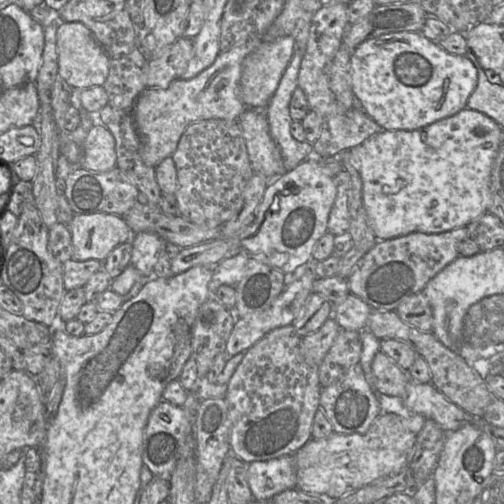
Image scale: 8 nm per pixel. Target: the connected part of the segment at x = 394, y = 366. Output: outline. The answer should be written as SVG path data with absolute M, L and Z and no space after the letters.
M379 350L372 362L376 393L403 398L409 381L406 371L383 351Z

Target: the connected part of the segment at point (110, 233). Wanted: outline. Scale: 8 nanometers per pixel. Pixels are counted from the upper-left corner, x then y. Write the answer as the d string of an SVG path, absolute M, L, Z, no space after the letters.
M108 213L75 214L69 226L72 235L72 259L103 262L120 244L134 236L125 220Z

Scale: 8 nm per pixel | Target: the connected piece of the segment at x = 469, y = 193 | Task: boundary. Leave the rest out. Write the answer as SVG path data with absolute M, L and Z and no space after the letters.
M464 108L455 115L419 130L381 130L348 152L351 165L362 180L362 200L378 241L414 232L439 234L469 223L490 206L491 171L503 128L482 112Z

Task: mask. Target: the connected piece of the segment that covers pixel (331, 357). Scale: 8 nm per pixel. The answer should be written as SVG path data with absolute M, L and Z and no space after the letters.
M341 329L333 345L318 365L321 387L331 385L352 366L358 364L361 352L360 331Z

